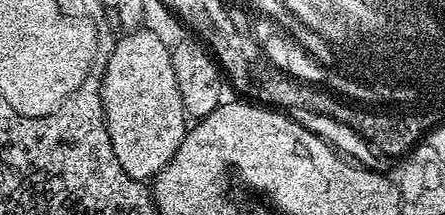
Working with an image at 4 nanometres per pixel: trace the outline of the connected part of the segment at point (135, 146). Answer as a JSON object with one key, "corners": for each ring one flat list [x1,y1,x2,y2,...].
{"corners":[[141,27,124,35,113,47,108,66,102,72,104,121,108,124,110,143,114,147,114,155,118,155,118,163,122,163,122,171,126,171,126,175,135,181,147,182,165,169,170,159,174,159,186,132,186,114,182,95,178,91,172,54,170,45,168,49,167,43,158,34,151,33,148,27]]}

